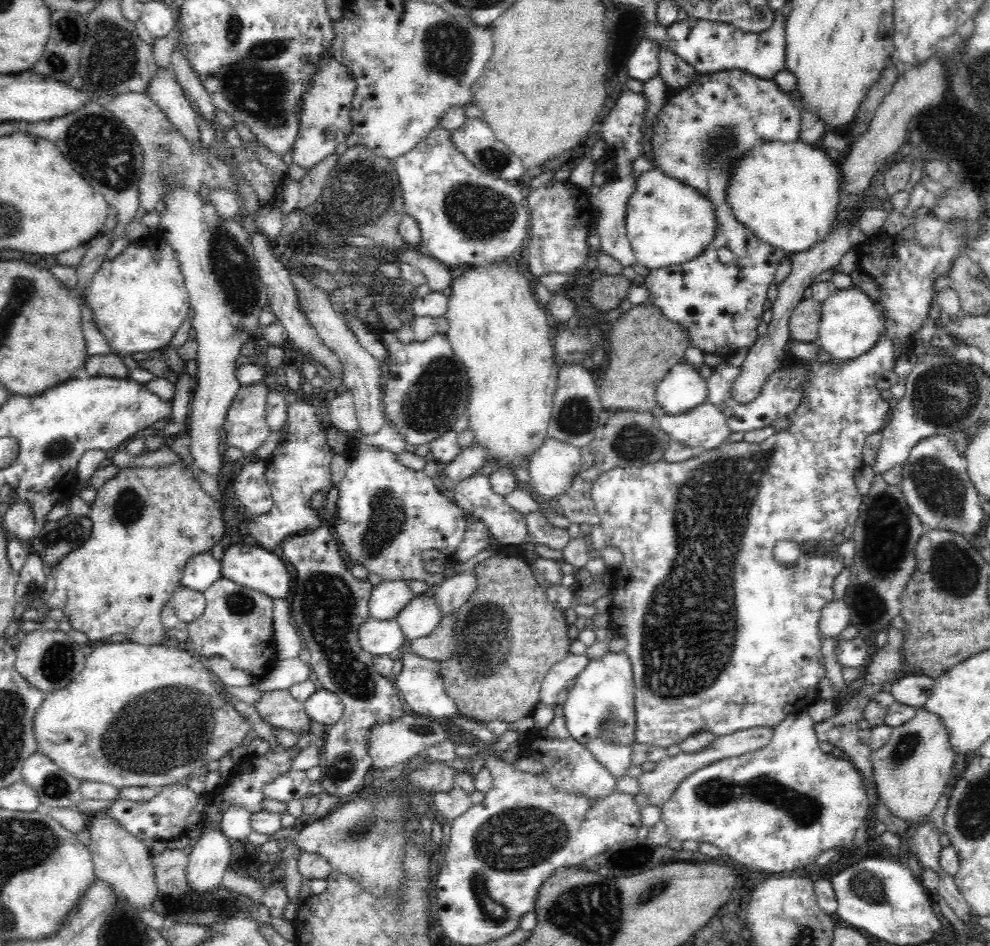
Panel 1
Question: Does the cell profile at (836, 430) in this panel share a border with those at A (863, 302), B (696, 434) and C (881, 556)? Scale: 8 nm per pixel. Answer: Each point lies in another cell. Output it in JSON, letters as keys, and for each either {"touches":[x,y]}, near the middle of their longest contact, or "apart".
{"A":{"touches":[871,348]},"B":{"touches":[713,447]},"C":{"touches":[858,510]}}

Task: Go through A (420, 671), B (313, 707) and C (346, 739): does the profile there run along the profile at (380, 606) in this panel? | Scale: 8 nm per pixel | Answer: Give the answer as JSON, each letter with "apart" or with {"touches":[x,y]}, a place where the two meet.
{"A":"apart","B":"apart","C":{"touches":[368,602]}}

